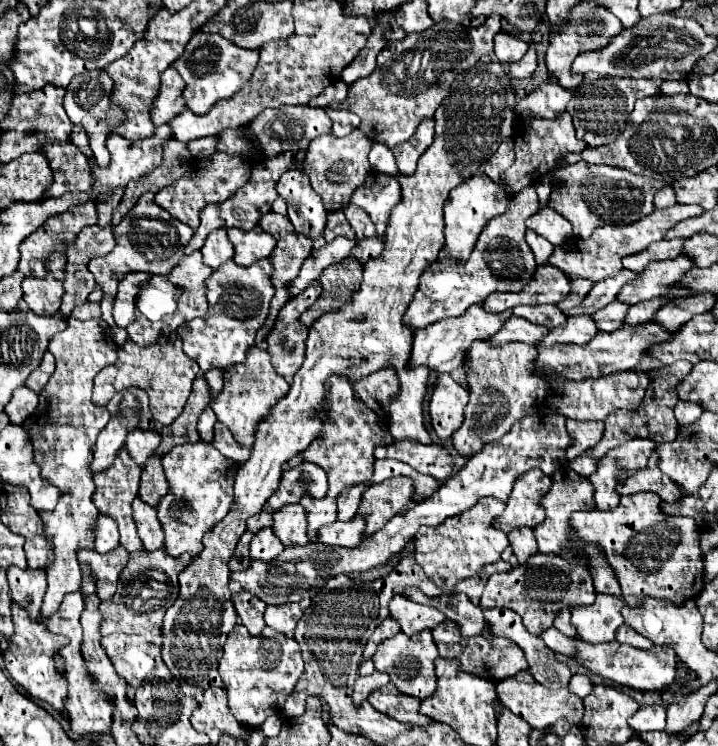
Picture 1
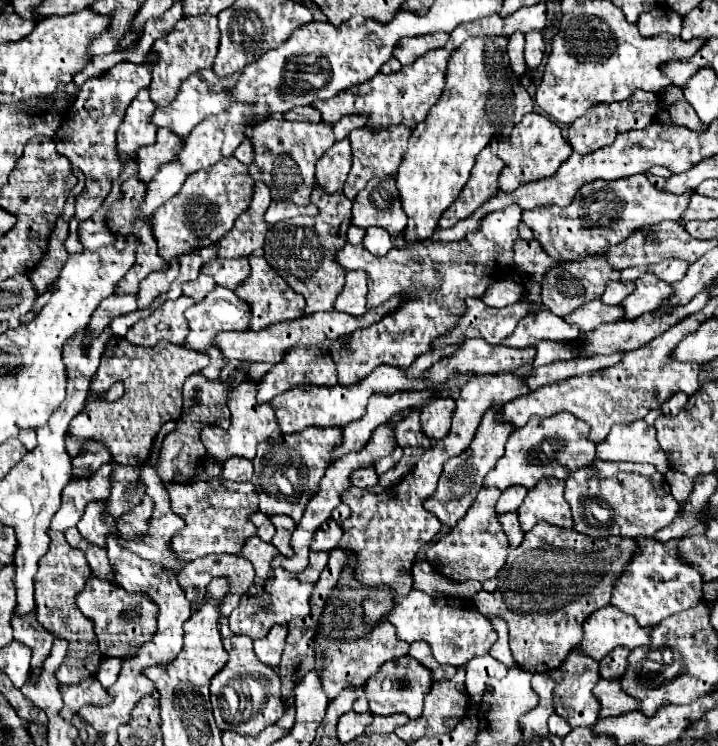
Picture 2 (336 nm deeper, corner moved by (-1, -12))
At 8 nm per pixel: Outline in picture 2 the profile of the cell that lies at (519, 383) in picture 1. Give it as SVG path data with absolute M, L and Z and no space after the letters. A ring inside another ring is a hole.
M492 408L490 412L486 412L486 416L482 418L482 424L470 444L470 448L466 448L460 456L450 458L442 470L442 476L438 480L438 488L436 492L424 502L424 508L428 512L432 512L446 528L454 528L456 522L466 514L466 510L470 508L470 504L474 502L478 490L482 488L482 480L484 476L494 468L494 464L498 462L498 458L504 452L504 444L508 440L508 436L512 434L514 428L510 428L510 424L498 424L494 422L494 416L498 414L500 408Z

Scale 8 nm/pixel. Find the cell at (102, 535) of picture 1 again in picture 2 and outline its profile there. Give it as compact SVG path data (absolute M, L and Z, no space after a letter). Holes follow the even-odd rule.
M106 500L88 504L82 520L78 522L78 530L82 532L82 536L96 546L106 546L106 536L116 530L114 526L114 520L106 516Z

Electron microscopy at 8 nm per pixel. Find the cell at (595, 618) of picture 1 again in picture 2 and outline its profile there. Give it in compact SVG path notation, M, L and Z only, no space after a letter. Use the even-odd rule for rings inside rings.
M578 650L572 652L566 662L560 668L562 672L562 680L558 680L556 688L554 688L554 710L560 718L564 718L570 728L590 728L592 724L596 724L598 720L598 700L594 700L594 684L598 684L600 676L598 676L598 662L582 656Z

